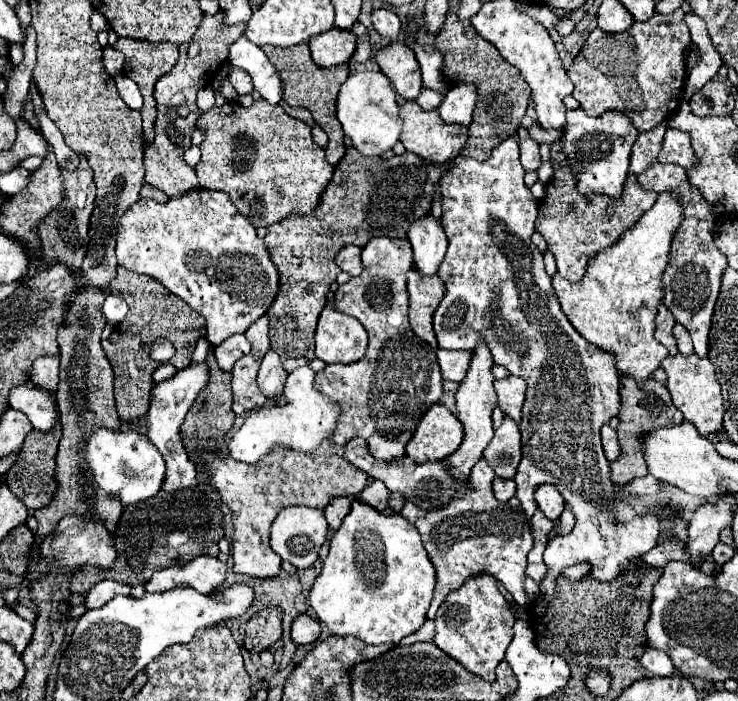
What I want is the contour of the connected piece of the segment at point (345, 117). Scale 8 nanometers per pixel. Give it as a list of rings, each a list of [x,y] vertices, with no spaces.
[[[359,71],[347,77],[337,97],[337,117],[357,151],[369,157],[379,157],[385,151],[391,151],[403,129],[397,95],[391,87],[391,81],[381,71]]]

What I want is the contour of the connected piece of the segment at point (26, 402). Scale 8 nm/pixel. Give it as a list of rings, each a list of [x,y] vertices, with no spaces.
[[[31,381],[11,389],[7,403],[9,407],[23,411],[35,429],[47,431],[57,421],[57,405],[53,401],[53,395],[37,389]]]

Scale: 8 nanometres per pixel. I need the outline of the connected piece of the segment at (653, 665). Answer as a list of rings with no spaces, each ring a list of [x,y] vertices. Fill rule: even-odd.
[[[647,647],[647,651],[641,657],[641,665],[647,669],[649,675],[669,677],[675,673],[675,667],[673,667],[669,655],[659,651],[659,649],[653,649],[653,647]]]

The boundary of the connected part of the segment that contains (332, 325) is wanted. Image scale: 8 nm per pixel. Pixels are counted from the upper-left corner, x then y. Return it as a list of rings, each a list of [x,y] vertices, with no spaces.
[[[327,305],[321,311],[315,355],[325,363],[353,363],[365,355],[367,331],[361,321]]]

